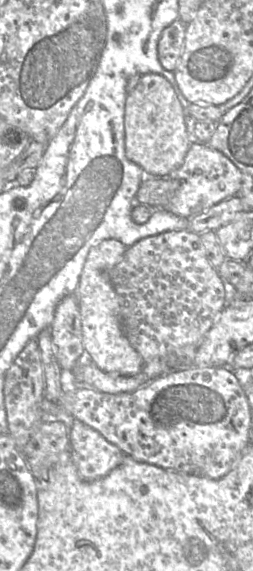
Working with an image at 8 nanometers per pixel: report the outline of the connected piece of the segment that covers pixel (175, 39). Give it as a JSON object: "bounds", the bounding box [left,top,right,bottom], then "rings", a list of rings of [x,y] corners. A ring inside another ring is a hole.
{"bounds":[158,19,186,71],"rings":[[[177,19],[163,29],[158,41],[158,59],[162,67],[174,71],[182,54],[186,24]]]}

